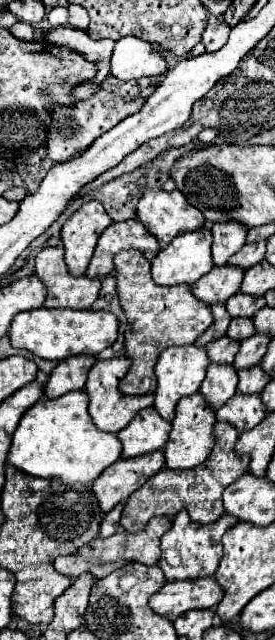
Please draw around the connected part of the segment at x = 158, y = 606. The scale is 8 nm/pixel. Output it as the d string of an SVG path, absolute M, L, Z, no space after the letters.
M213 577L185 579L165 583L165 587L149 599L149 607L157 615L175 621L185 611L215 607L221 601L221 595L223 591Z

